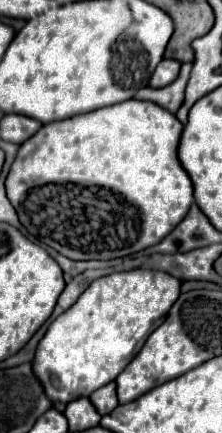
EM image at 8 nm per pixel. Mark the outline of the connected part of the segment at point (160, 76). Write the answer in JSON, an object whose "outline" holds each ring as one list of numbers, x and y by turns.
{"outline":[[162,59,160,65,158,65,158,69,154,71,154,75,152,75,152,79,150,79,150,85,152,85,152,87,166,87,166,85,170,85,170,83,178,77,180,65,182,65,180,61]]}

